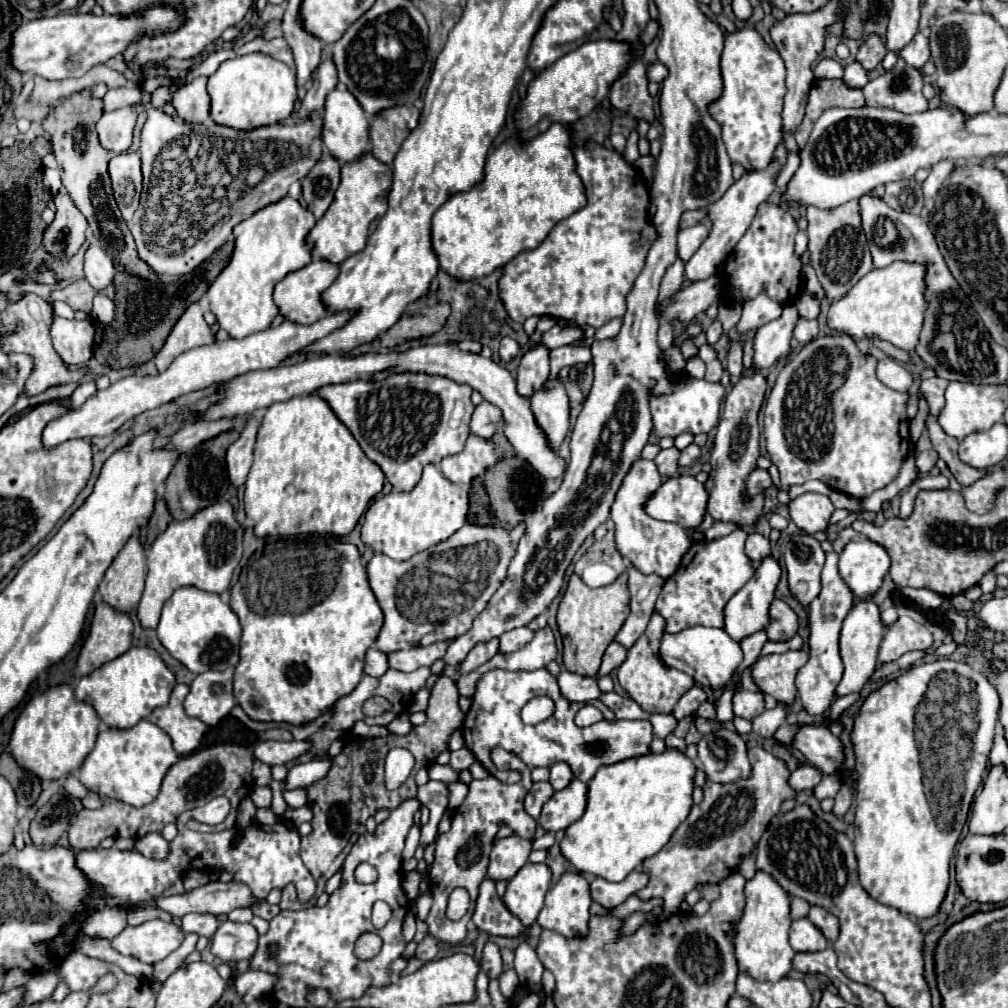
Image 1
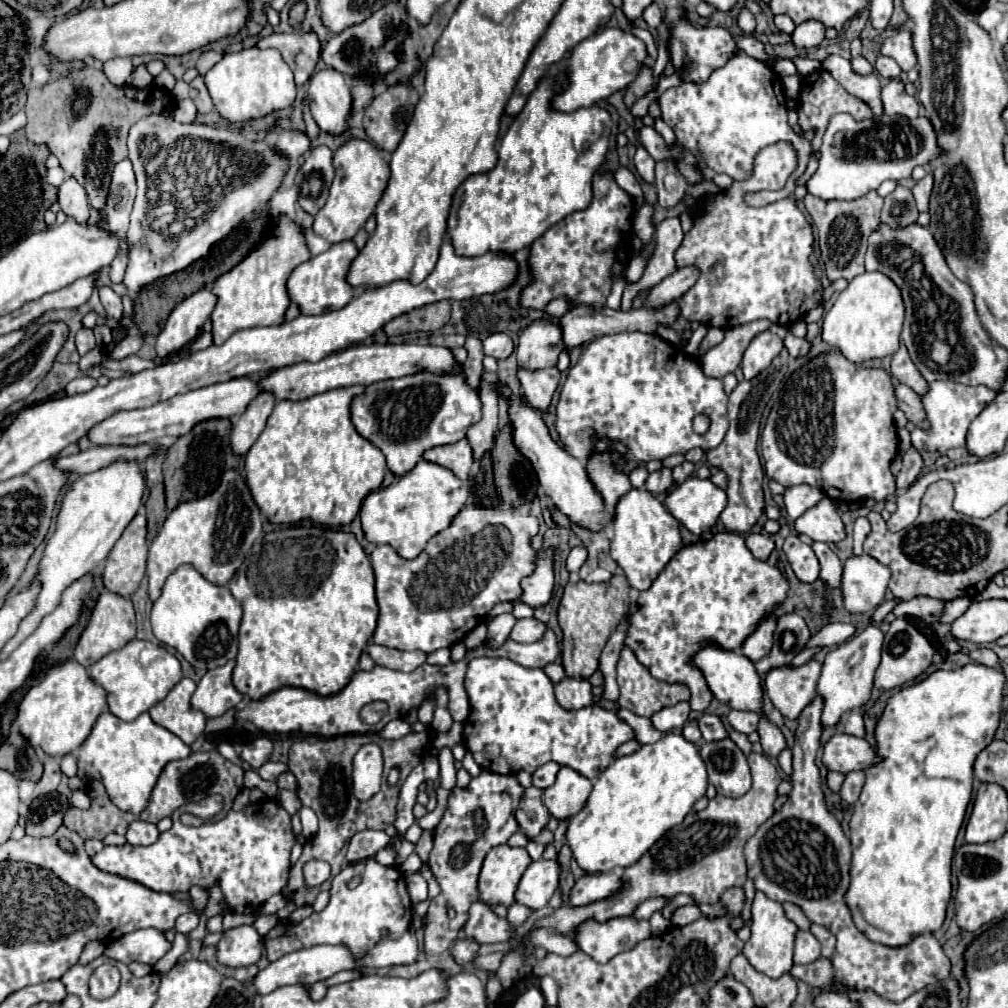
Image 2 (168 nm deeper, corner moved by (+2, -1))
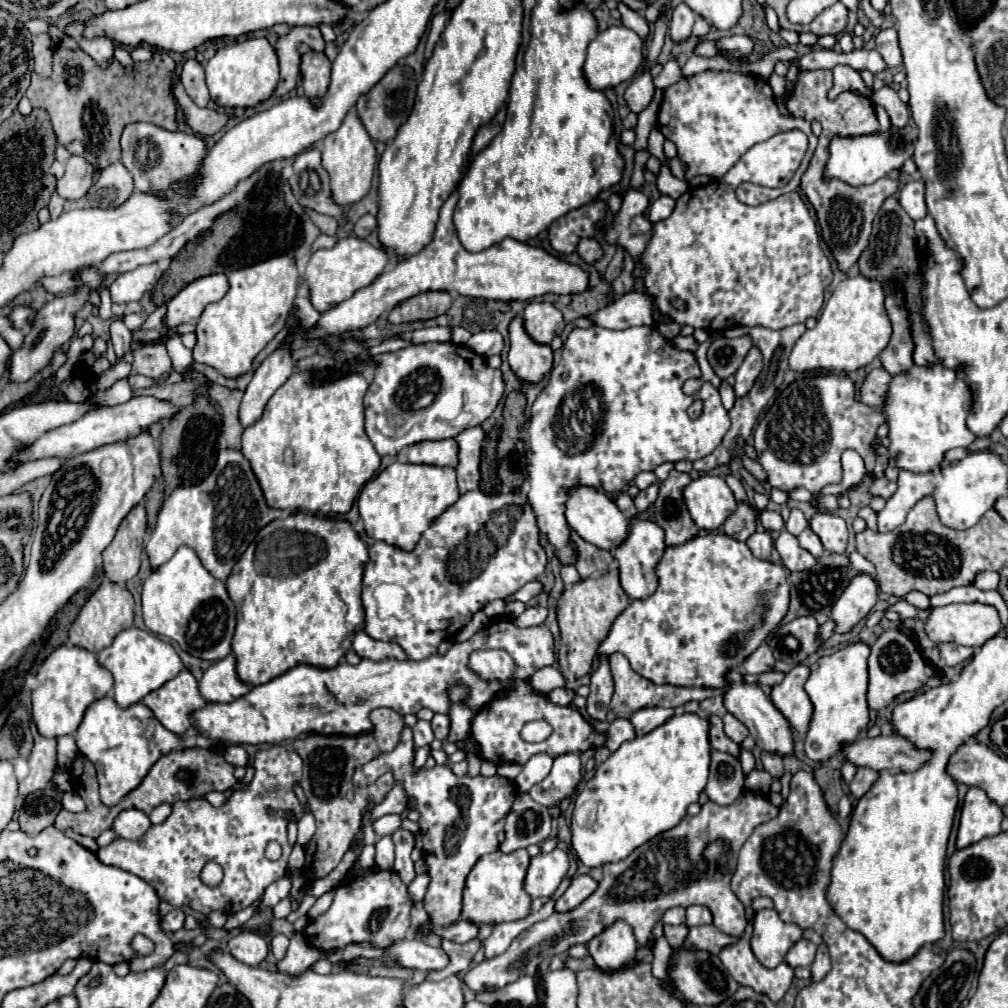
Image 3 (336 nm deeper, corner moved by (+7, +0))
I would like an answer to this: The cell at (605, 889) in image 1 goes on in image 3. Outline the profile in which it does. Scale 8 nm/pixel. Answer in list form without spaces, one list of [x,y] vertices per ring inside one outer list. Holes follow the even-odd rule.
[[[580,874],[574,876],[570,888],[564,892],[564,896],[560,896],[554,904],[556,912],[568,912],[572,908],[576,908],[576,904],[580,904],[580,900],[586,900],[594,890],[596,890],[598,882],[592,880],[588,874]]]

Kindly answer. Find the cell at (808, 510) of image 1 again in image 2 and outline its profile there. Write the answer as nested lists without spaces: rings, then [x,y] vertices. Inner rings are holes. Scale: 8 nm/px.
[[[823,497],[817,505],[813,505],[799,519],[795,519],[795,531],[823,543],[837,543],[845,537],[837,505],[829,497]]]

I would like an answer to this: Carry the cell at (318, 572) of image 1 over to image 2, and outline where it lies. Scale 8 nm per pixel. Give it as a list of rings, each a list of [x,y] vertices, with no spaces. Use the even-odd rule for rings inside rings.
[[[287,527],[267,533],[255,543],[243,565],[229,581],[229,591],[243,607],[239,629],[239,653],[233,669],[233,685],[239,693],[257,701],[281,685],[305,685],[321,697],[337,693],[359,667],[359,657],[371,641],[379,607],[371,563],[353,533],[327,527]]]

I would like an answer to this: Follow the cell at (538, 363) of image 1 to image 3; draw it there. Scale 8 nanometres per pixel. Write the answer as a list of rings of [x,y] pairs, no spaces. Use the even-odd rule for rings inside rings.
[[[530,302],[524,308],[524,328],[526,332],[542,344],[550,344],[556,334],[562,332],[564,320],[556,306],[550,302]]]

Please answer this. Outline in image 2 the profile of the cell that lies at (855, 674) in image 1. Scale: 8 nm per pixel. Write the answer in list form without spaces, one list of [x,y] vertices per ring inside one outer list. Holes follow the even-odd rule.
[[[871,623],[863,631],[855,633],[851,639],[833,647],[827,653],[827,657],[823,661],[821,677],[817,681],[817,693],[825,699],[823,717],[821,717],[823,725],[837,725],[839,719],[847,711],[869,701],[871,689],[873,689],[873,675],[875,675],[875,671],[879,667],[879,659],[881,659],[881,645],[883,645],[883,633],[879,627],[875,627]]]

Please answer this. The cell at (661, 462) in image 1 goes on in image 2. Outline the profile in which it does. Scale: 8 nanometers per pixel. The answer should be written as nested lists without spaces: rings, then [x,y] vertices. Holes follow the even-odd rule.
[[[661,467],[659,471],[653,471],[653,473],[649,473],[645,487],[647,487],[647,491],[651,491],[651,493],[655,493],[655,495],[669,491],[669,489],[673,487],[671,469],[667,469],[667,467]]]

